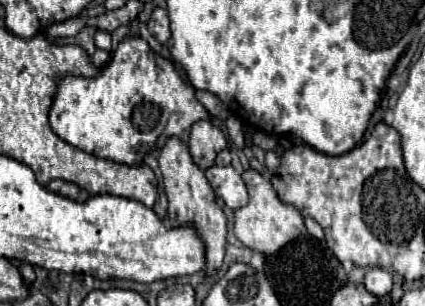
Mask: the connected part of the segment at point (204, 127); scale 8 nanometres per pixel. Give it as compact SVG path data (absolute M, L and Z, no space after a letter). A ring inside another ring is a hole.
M209 119L197 121L189 135L189 151L201 169L207 169L215 163L215 157L221 149L227 147L227 137Z

